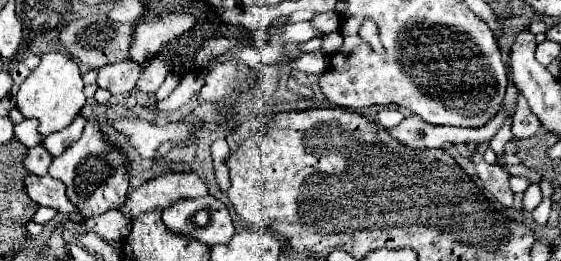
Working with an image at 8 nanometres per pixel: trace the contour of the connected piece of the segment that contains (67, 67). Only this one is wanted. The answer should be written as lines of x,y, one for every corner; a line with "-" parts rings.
61,52
41,54
39,66
27,76
27,80
21,84
17,92
17,108
23,112
25,118
39,120
39,132
43,136
67,128
83,106
85,106
85,94
83,94
83,80
79,66
77,62
73,62
71,56
65,56

